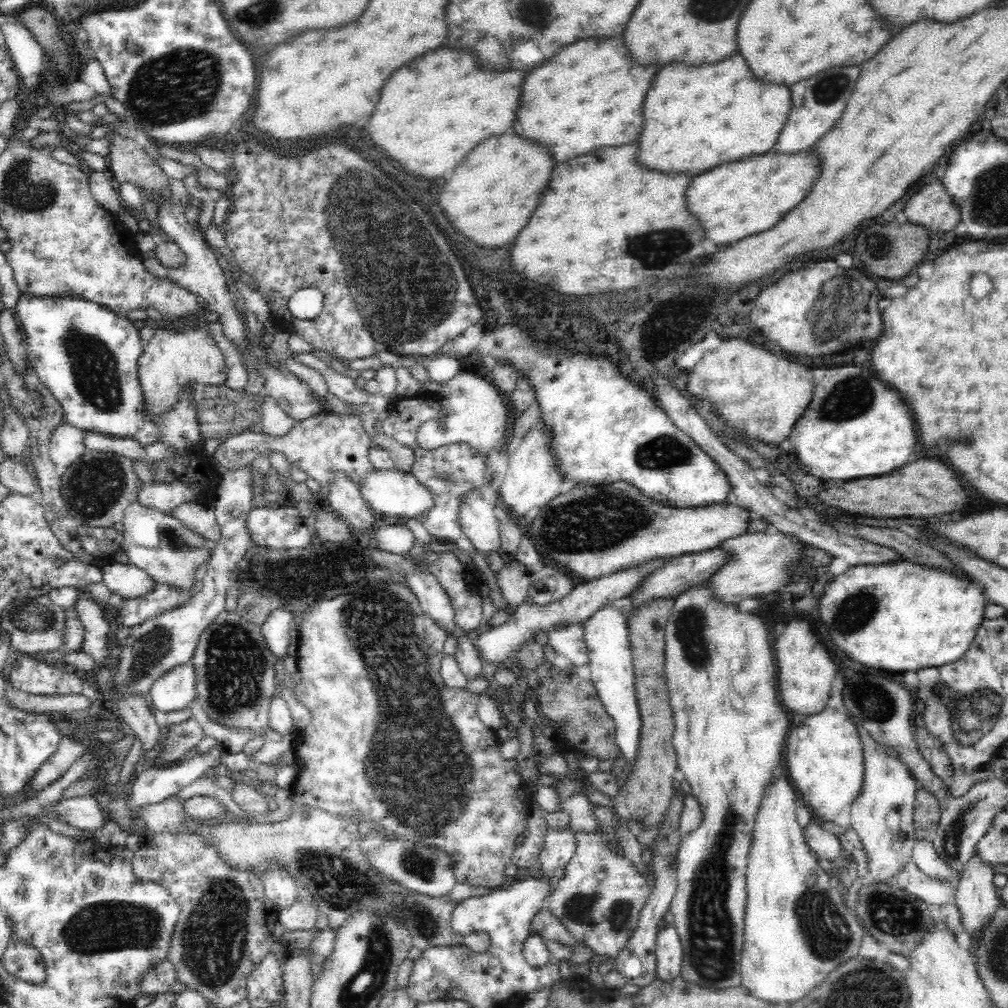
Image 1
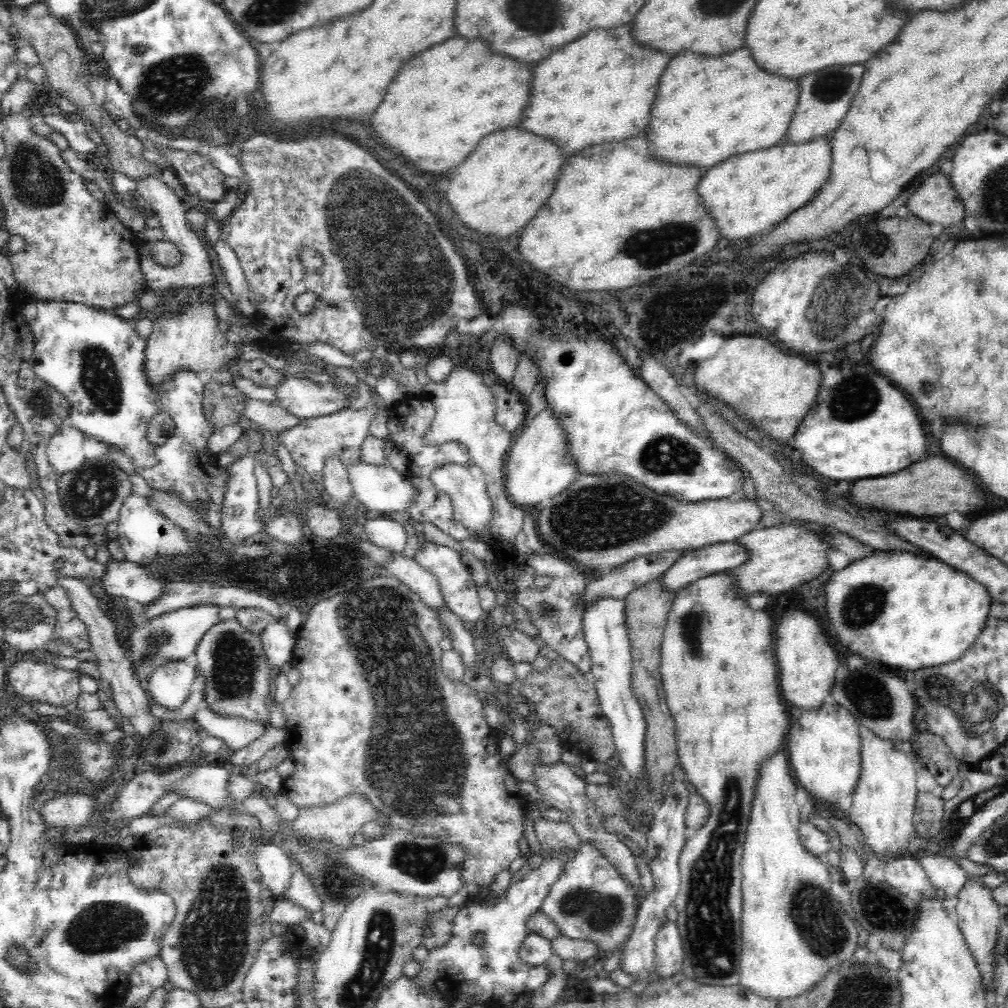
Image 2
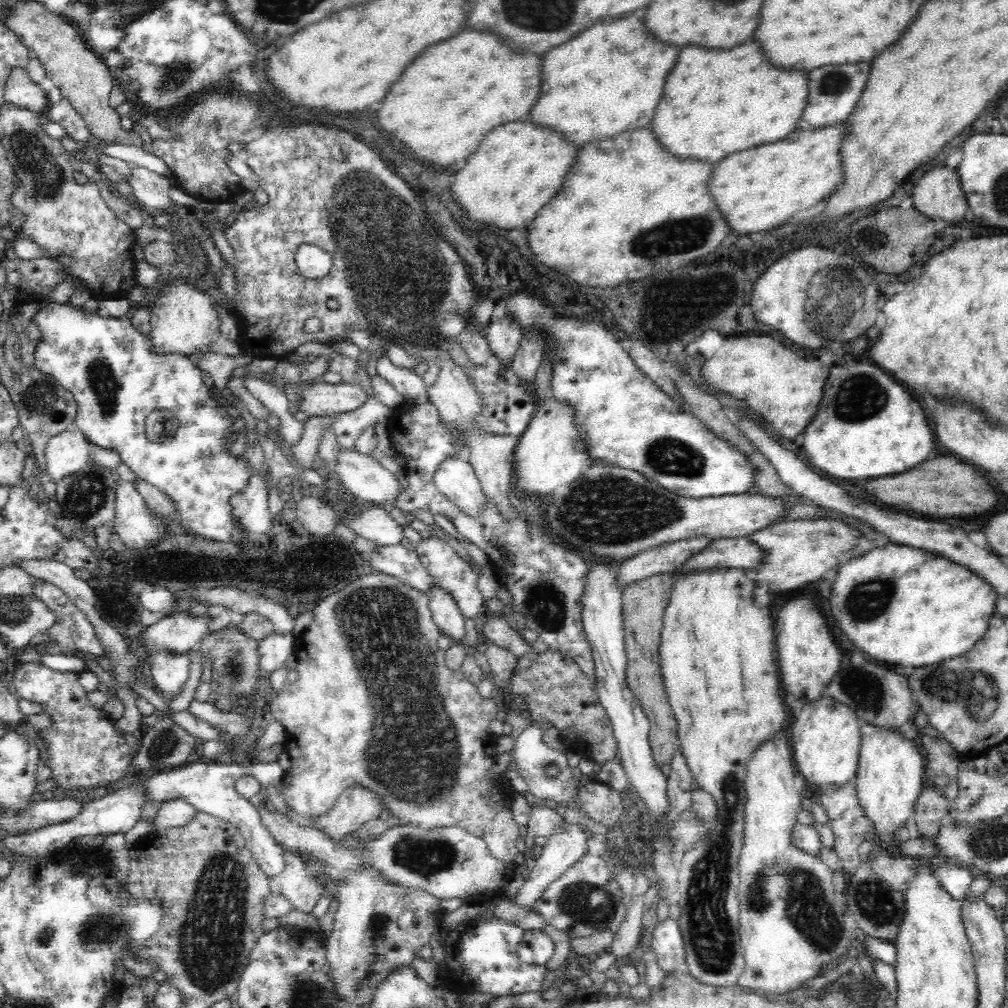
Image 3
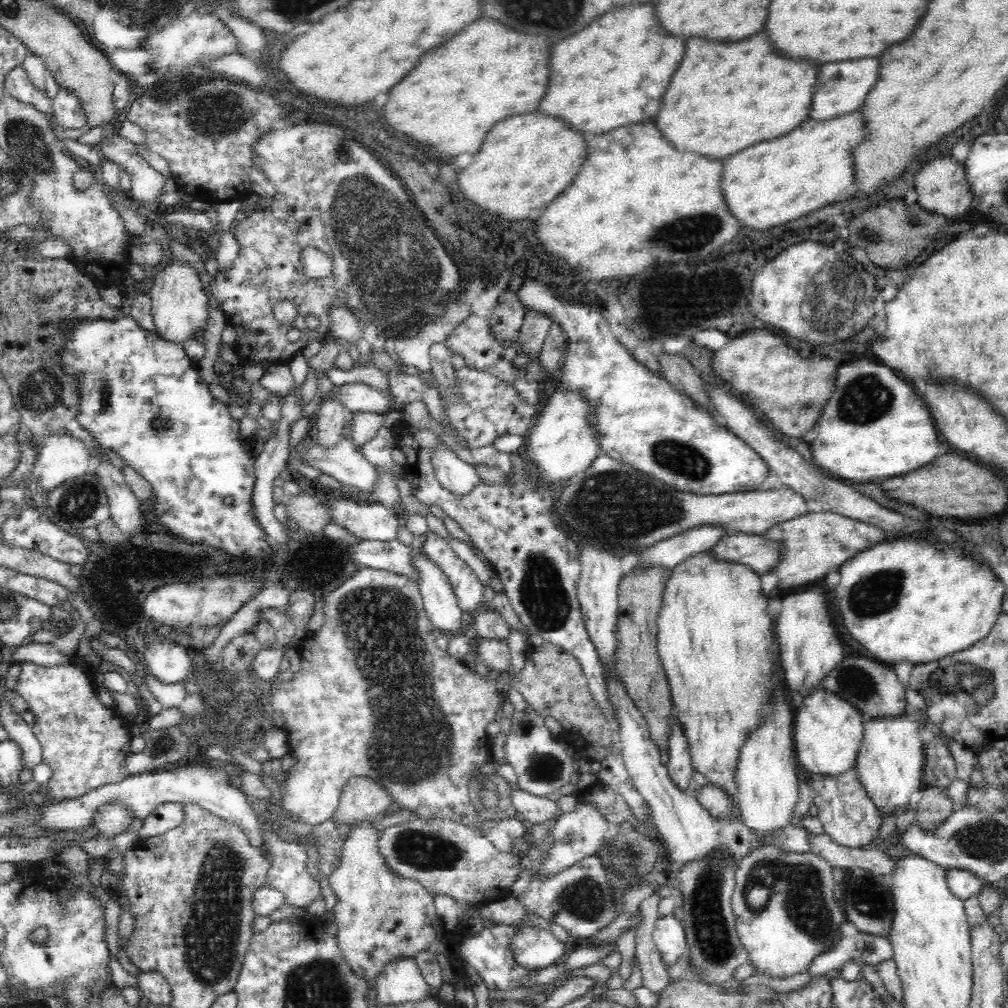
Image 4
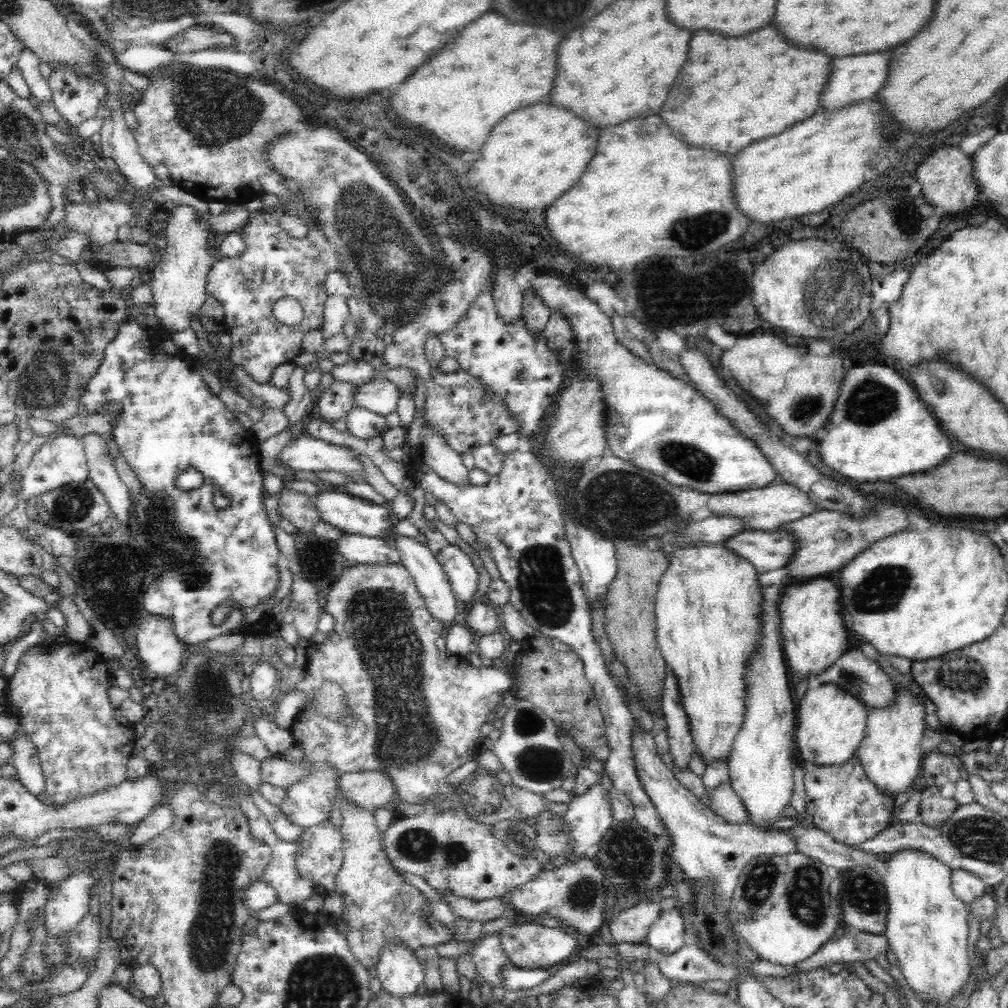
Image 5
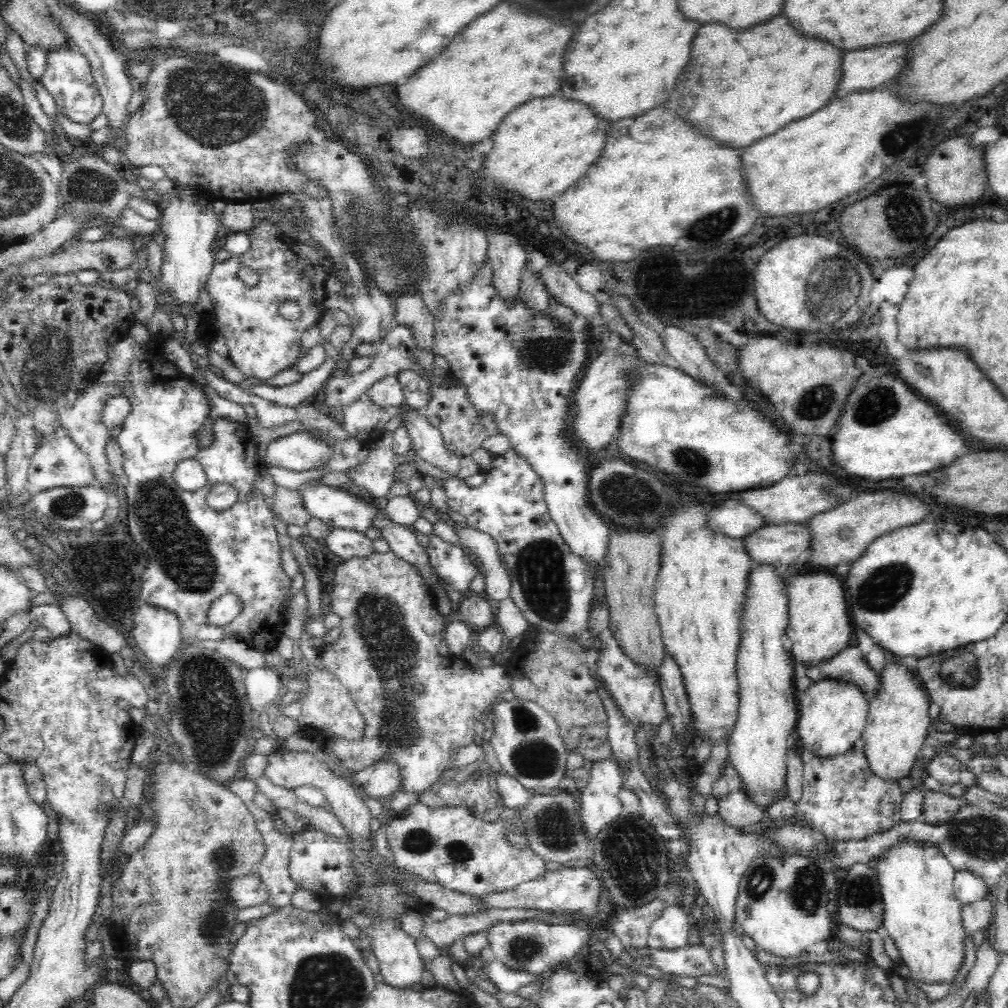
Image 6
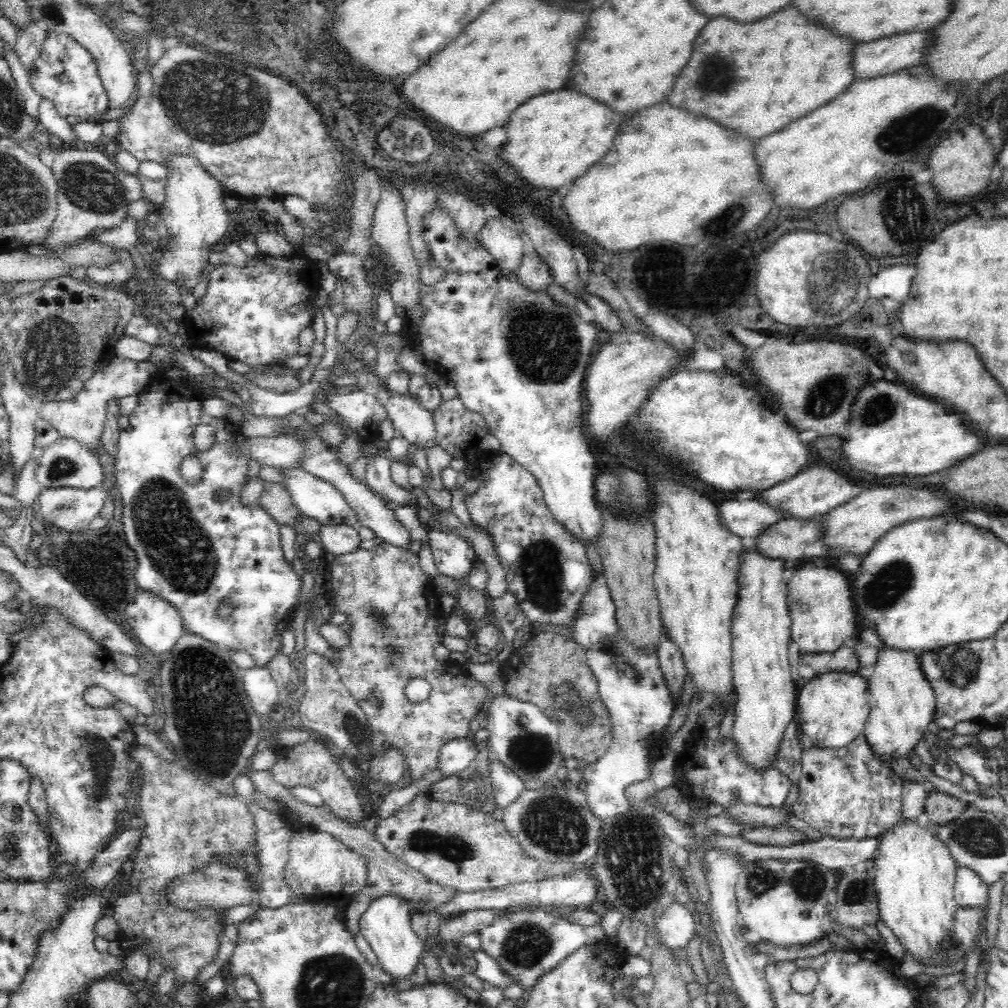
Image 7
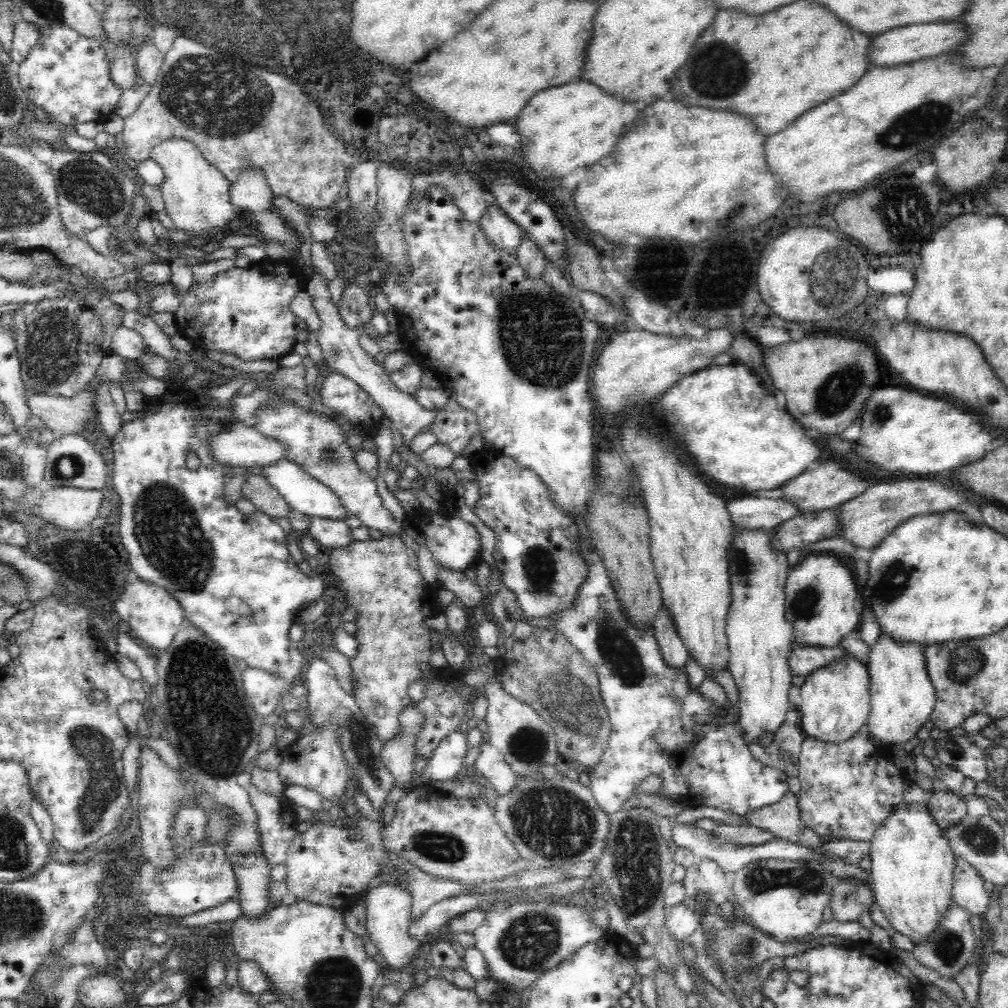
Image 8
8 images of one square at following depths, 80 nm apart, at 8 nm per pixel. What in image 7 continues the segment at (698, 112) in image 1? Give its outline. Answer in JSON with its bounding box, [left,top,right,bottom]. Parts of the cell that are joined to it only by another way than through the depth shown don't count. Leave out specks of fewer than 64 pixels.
[668,8,855,141]

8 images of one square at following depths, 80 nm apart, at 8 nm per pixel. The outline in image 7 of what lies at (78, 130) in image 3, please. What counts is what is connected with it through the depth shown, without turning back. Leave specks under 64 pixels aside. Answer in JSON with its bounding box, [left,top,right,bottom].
[29,30,110,126]

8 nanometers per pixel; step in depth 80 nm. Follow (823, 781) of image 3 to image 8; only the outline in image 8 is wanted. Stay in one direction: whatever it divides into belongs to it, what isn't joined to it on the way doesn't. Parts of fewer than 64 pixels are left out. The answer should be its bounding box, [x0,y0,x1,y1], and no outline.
[795,656,871,743]

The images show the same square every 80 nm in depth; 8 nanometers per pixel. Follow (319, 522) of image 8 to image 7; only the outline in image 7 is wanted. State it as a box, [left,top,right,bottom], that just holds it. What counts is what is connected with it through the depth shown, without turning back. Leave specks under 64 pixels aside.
[318,524,366,557]

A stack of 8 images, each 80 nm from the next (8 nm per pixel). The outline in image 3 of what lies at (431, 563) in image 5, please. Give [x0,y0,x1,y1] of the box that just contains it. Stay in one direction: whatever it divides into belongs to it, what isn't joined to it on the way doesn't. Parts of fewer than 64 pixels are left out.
[428,585,472,653]

